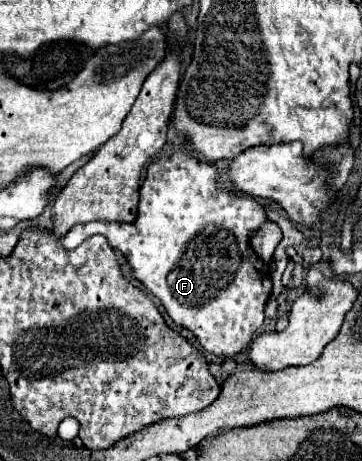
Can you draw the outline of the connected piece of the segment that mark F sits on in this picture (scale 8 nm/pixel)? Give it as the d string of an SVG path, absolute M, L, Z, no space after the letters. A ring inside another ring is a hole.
M176 152L170 158L156 160L148 166L140 188L140 206L134 224L78 224L64 240L60 238L60 244L68 250L76 248L84 240L84 230L106 236L108 244L126 256L134 278L160 298L176 326L190 330L204 350L216 356L234 358L238 352L248 348L260 330L264 308L272 292L270 268L256 258L248 240L248 234L264 224L264 220L264 206L260 206L252 196L238 196L218 186L218 170L214 164L194 158L190 152Z

